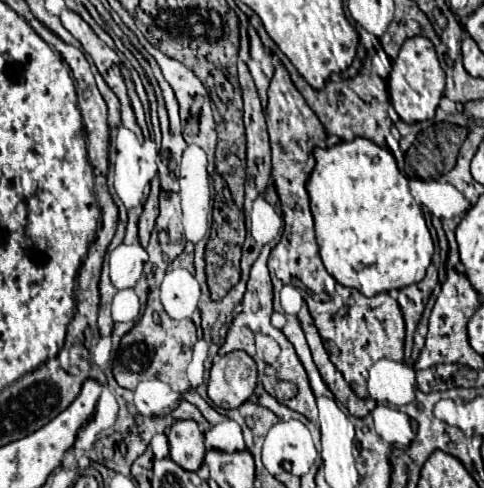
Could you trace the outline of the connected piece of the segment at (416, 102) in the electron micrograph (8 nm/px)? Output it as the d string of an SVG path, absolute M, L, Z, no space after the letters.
M413 36L405 40L405 44L399 50L399 56L391 62L391 72L389 72L391 104L401 116L401 120L407 124L431 120L443 96L443 88L445 88L445 72L439 64L433 42L425 36Z

